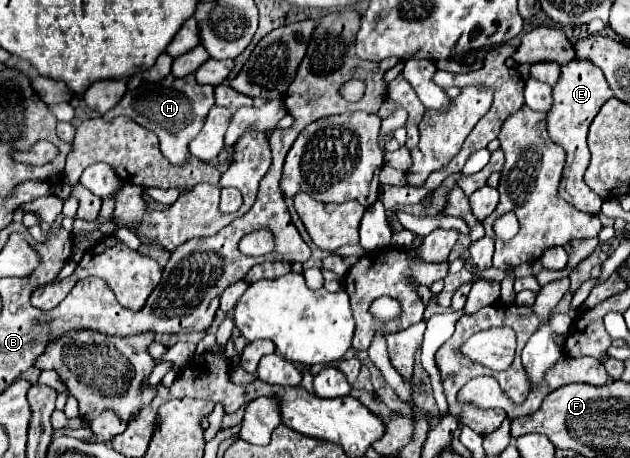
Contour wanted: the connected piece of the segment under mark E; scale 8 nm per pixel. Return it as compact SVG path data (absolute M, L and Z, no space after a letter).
M572 61L566 67L562 67L562 77L554 87L554 105L552 105L552 111L546 115L550 141L560 145L566 153L566 165L564 165L564 173L562 173L558 193L570 205L580 205L580 211L586 211L586 213L592 213L592 215L600 213L602 199L592 189L588 189L588 185L582 181L582 175L584 175L584 171L590 163L586 133L588 133L588 127L590 127L592 119L600 111L600 107L612 95L614 93L606 83L604 73L596 65L592 65L588 61Z

